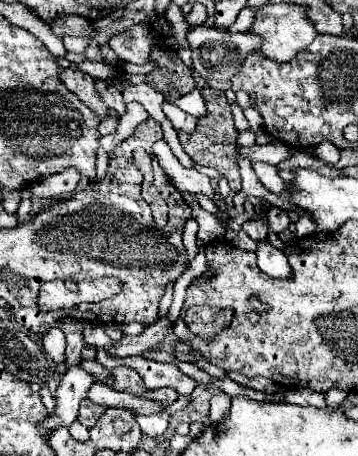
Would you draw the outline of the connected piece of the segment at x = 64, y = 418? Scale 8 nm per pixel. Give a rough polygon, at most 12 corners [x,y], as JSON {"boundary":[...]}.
{"boundary":[[70,367],[54,393],[56,407],[40,423],[44,437],[76,421],[94,383]]}

